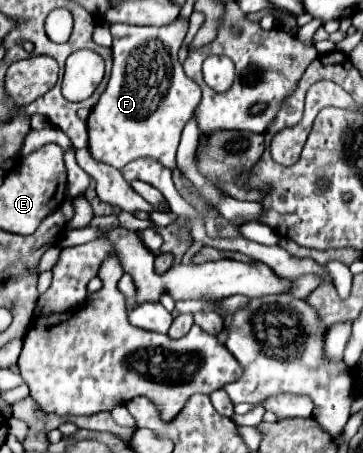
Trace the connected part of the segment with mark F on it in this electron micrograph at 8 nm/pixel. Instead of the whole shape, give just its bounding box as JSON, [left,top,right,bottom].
[88,18,200,170]

